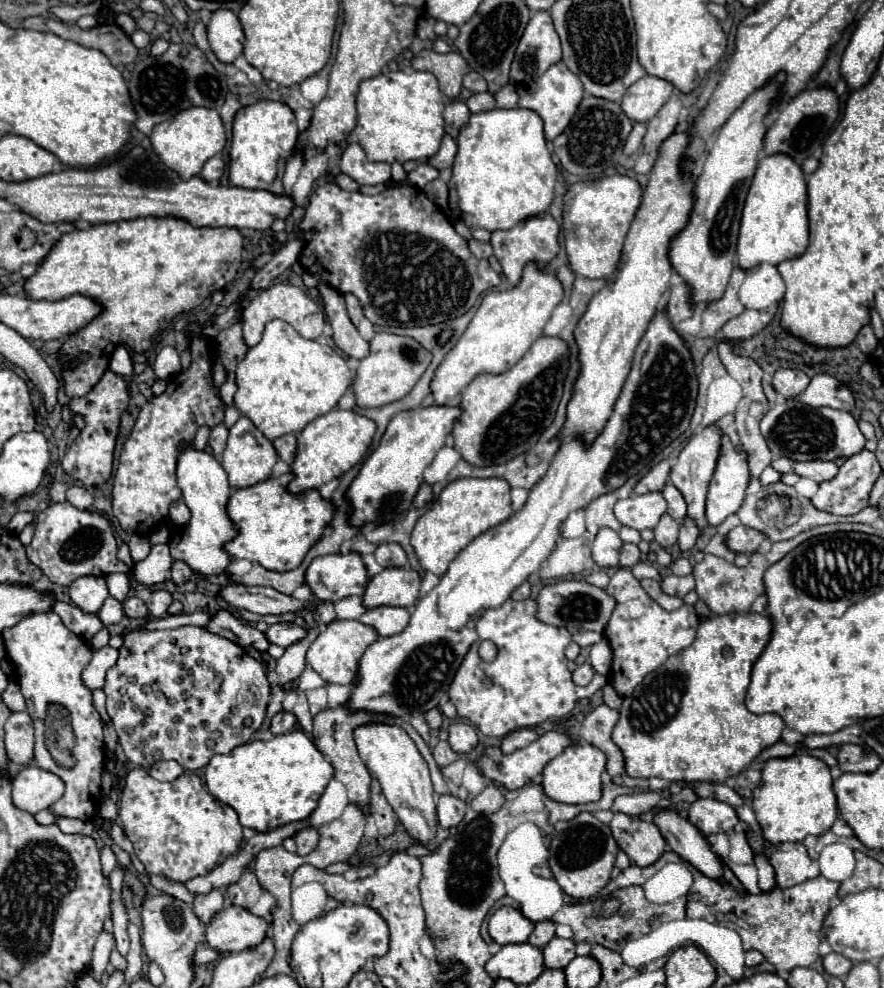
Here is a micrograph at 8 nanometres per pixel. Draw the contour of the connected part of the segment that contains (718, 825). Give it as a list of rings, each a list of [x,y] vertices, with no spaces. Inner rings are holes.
[[[699,798],[689,808],[689,822],[695,824],[703,834],[711,834],[731,830],[739,818],[729,804],[715,798]]]

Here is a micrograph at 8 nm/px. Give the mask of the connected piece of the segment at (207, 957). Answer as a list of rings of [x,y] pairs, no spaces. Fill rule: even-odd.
[[[201,944],[199,948],[197,948],[197,952],[195,952],[195,964],[211,964],[211,962],[215,962],[219,958],[219,952],[215,950],[215,948],[209,948],[209,946],[205,946],[205,944]]]

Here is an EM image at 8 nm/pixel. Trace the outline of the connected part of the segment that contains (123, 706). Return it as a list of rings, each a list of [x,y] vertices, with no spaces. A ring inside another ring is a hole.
[[[181,626],[181,628],[175,628],[175,630],[155,630],[155,632],[127,632],[125,634],[125,642],[123,646],[119,648],[119,660],[117,664],[107,672],[107,682],[103,686],[103,692],[107,694],[107,714],[111,716],[111,722],[117,730],[117,736],[119,736],[119,744],[123,746],[123,752],[125,756],[141,766],[141,768],[149,768],[153,766],[155,762],[161,762],[161,760],[175,760],[179,762],[185,770],[199,770],[203,766],[207,766],[207,762],[211,760],[213,754],[229,754],[235,746],[239,744],[245,744],[253,738],[253,734],[259,730],[263,718],[265,718],[265,710],[267,710],[267,704],[269,704],[269,696],[271,696],[271,686],[267,682],[267,674],[265,674],[265,668],[247,654],[247,650],[243,650],[241,646],[237,646],[235,642],[227,640],[227,638],[221,638],[217,634],[211,634],[207,632],[205,628],[199,628],[199,626]]]

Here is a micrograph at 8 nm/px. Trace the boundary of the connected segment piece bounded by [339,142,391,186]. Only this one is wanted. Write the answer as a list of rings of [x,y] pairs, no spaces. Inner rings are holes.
[[[353,142],[341,156],[341,172],[351,176],[357,184],[383,184],[391,180],[391,166],[385,162],[369,162],[361,144]]]

